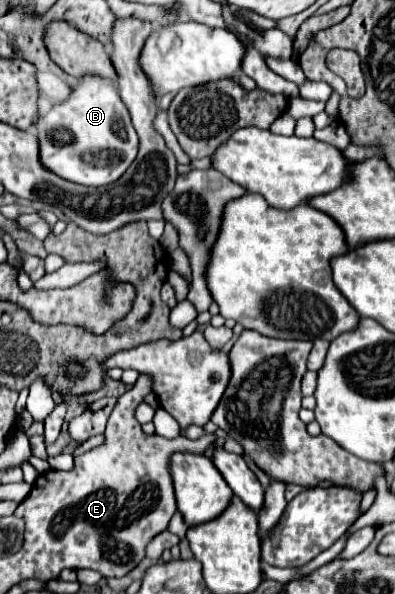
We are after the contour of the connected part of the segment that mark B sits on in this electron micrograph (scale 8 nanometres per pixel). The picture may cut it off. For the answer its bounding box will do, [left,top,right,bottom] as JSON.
[37,76,139,186]

